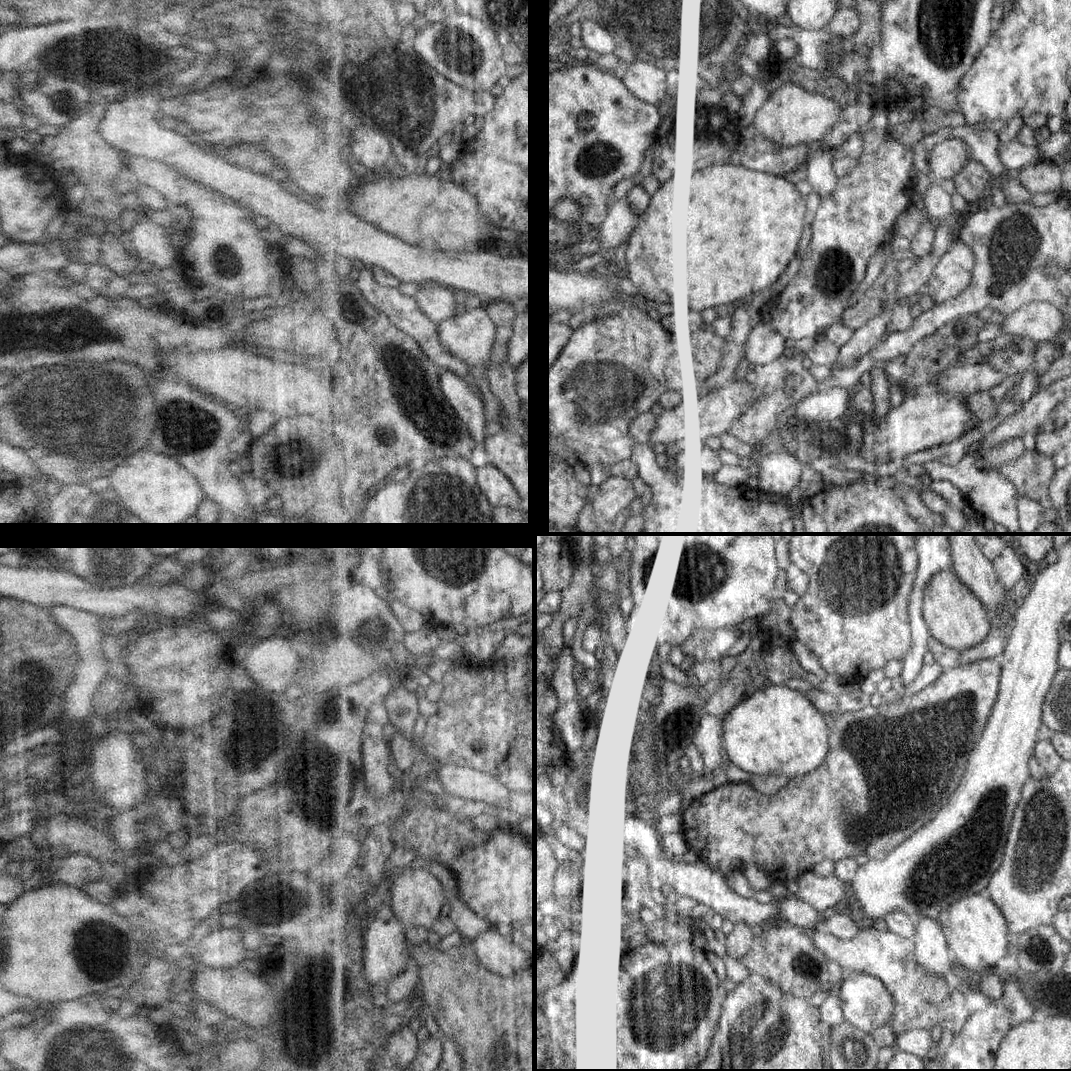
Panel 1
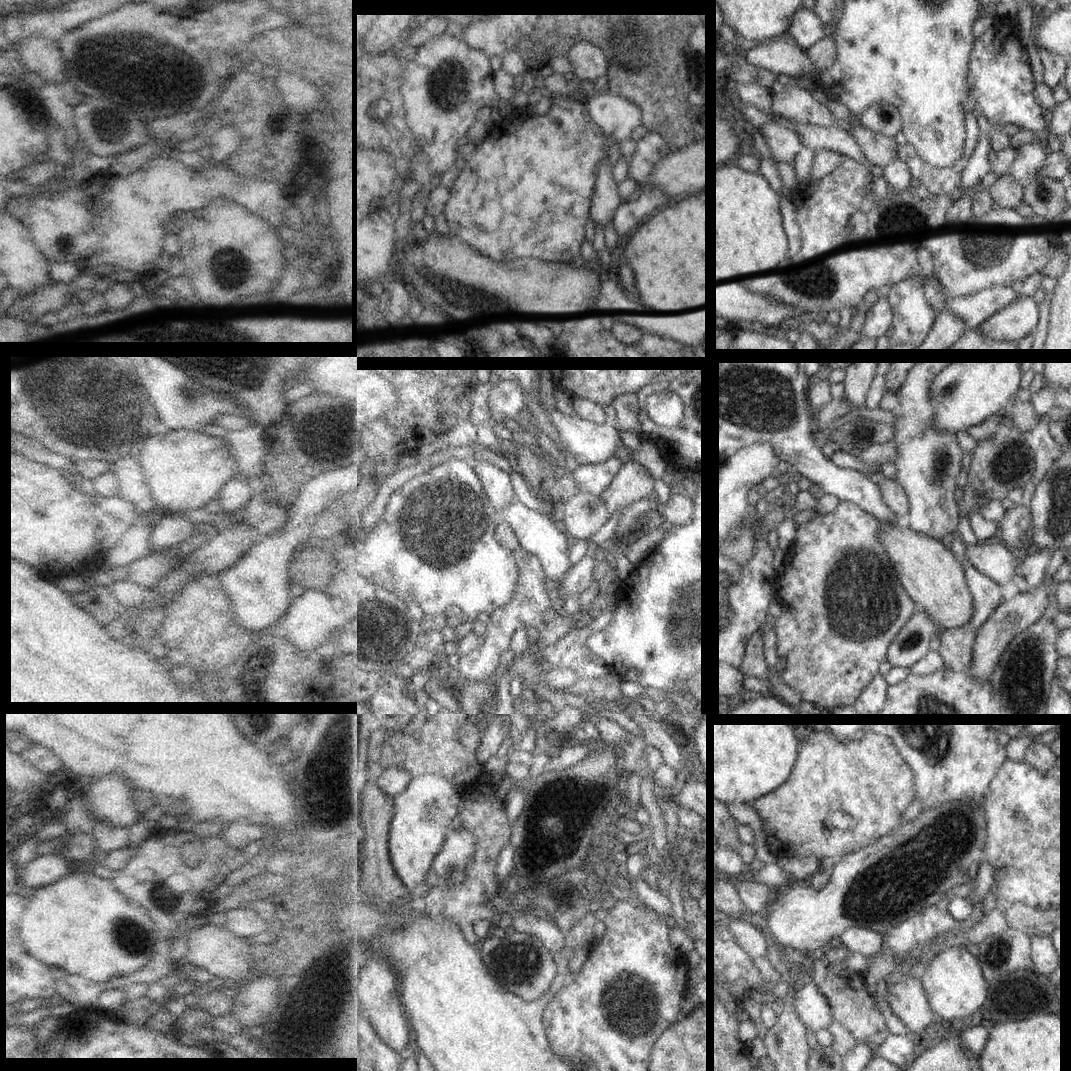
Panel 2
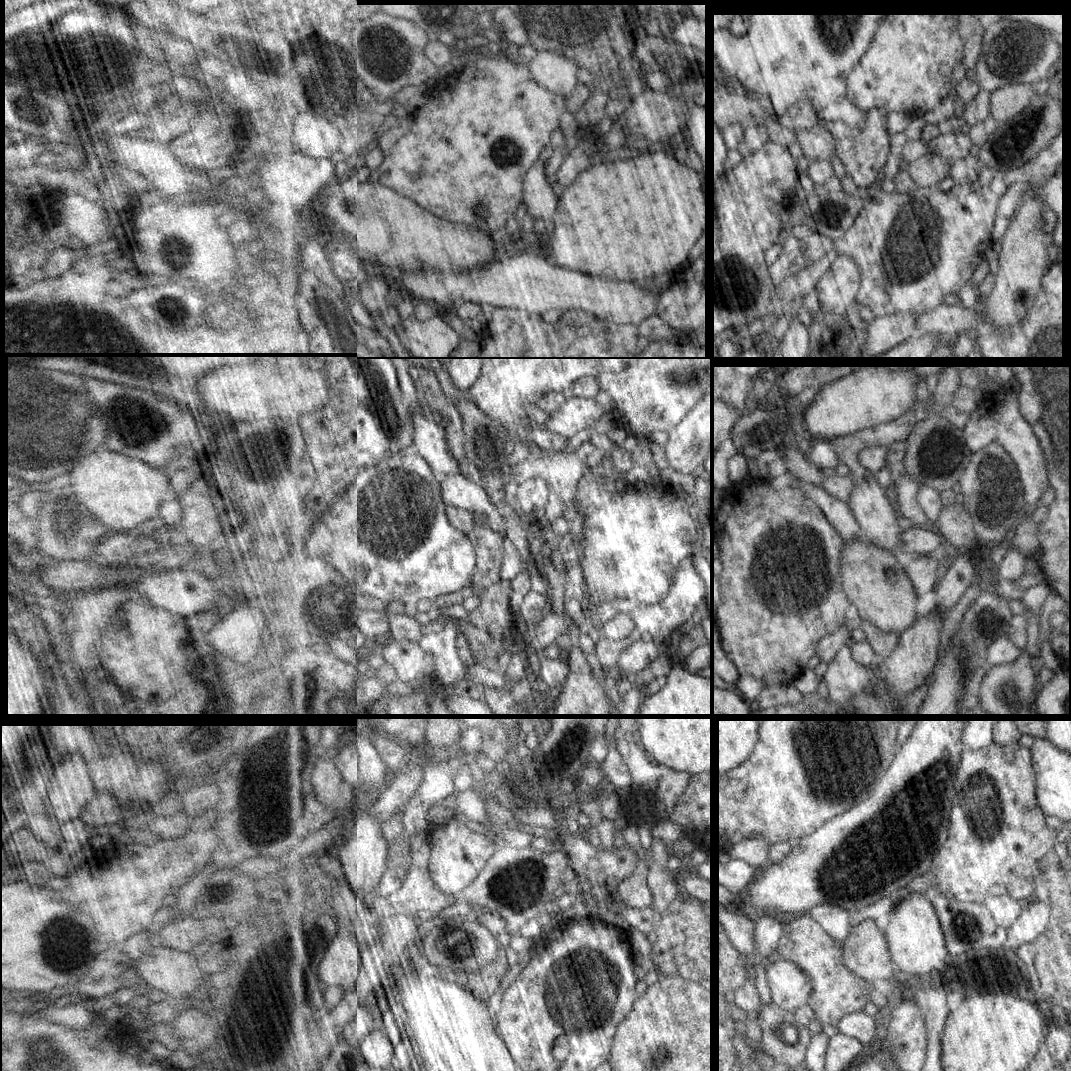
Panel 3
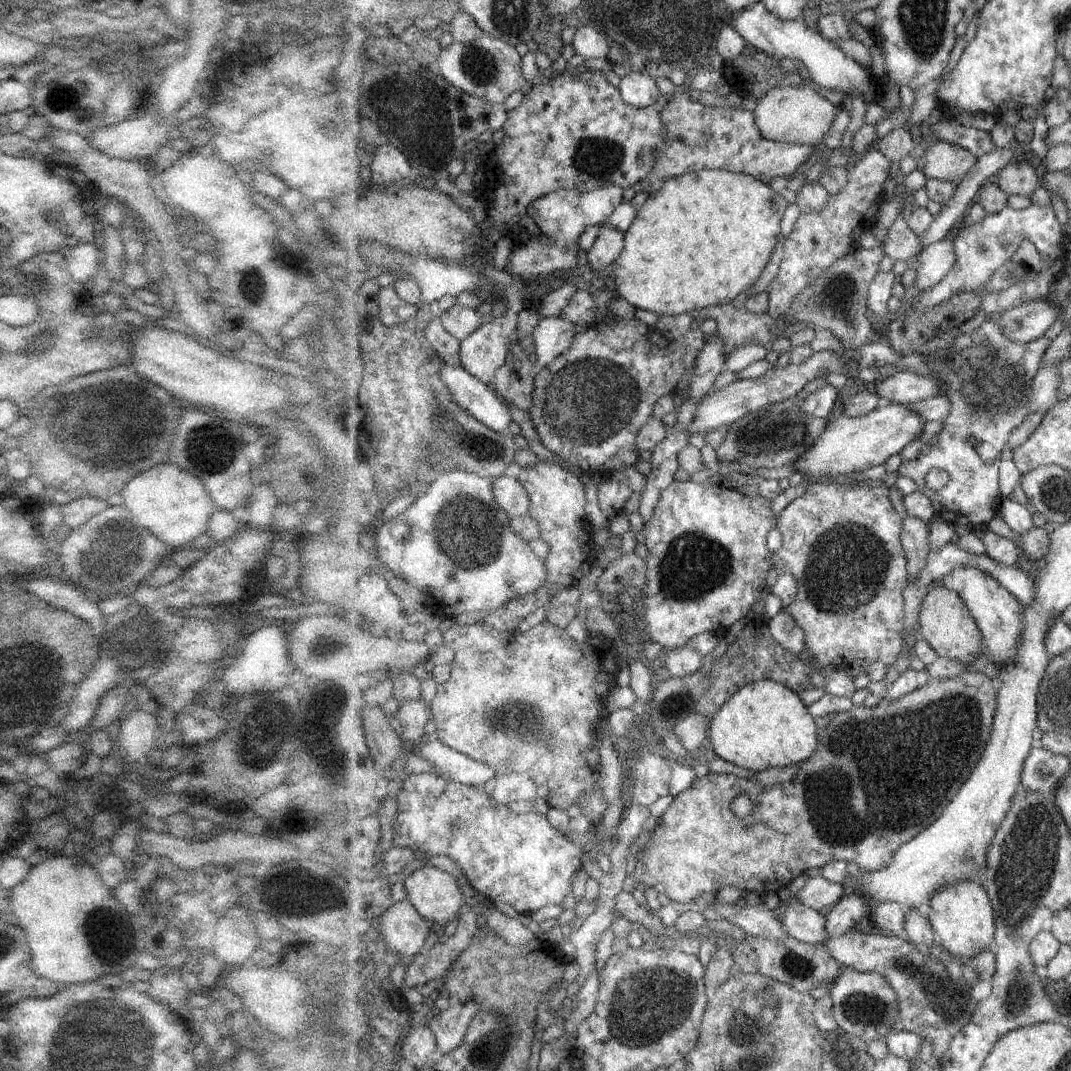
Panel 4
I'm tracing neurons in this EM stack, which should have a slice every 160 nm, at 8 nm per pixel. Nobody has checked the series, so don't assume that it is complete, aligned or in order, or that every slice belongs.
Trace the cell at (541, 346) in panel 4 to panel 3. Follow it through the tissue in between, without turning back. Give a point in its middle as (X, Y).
(465, 368)

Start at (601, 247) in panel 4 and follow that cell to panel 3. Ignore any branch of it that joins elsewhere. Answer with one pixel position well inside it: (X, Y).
(541, 202)

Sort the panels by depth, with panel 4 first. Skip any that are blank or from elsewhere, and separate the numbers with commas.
4, 1, 3, 2

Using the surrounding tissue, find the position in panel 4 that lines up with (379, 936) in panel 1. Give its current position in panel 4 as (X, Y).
(394, 925)

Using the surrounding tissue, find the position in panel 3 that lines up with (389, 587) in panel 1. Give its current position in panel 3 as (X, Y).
(347, 560)

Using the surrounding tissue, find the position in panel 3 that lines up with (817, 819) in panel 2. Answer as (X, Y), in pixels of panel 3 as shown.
(775, 797)

